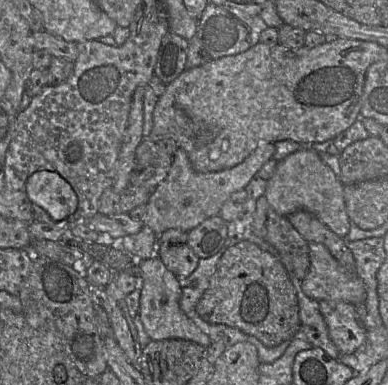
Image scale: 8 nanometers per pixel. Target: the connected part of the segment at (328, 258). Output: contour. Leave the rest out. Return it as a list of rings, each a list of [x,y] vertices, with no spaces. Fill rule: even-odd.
[[[309,242],[310,267],[301,280],[305,294],[317,301],[342,301],[353,305],[360,305],[366,299],[366,287],[363,280],[356,274],[348,272],[321,243]]]

